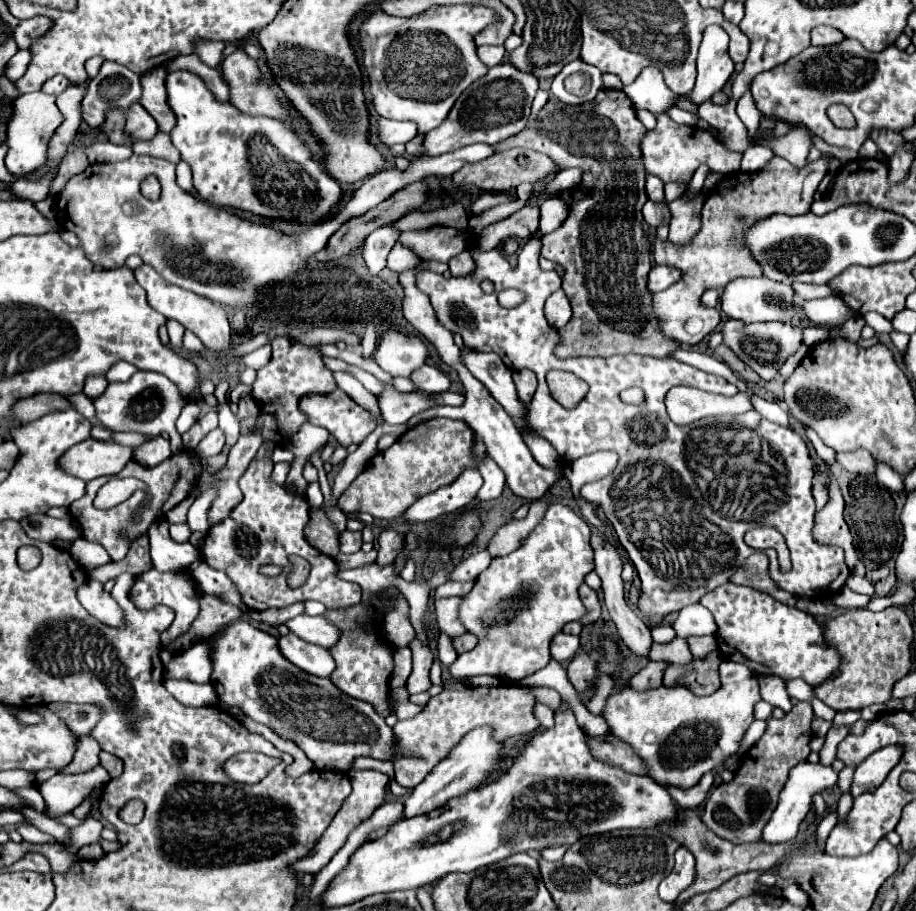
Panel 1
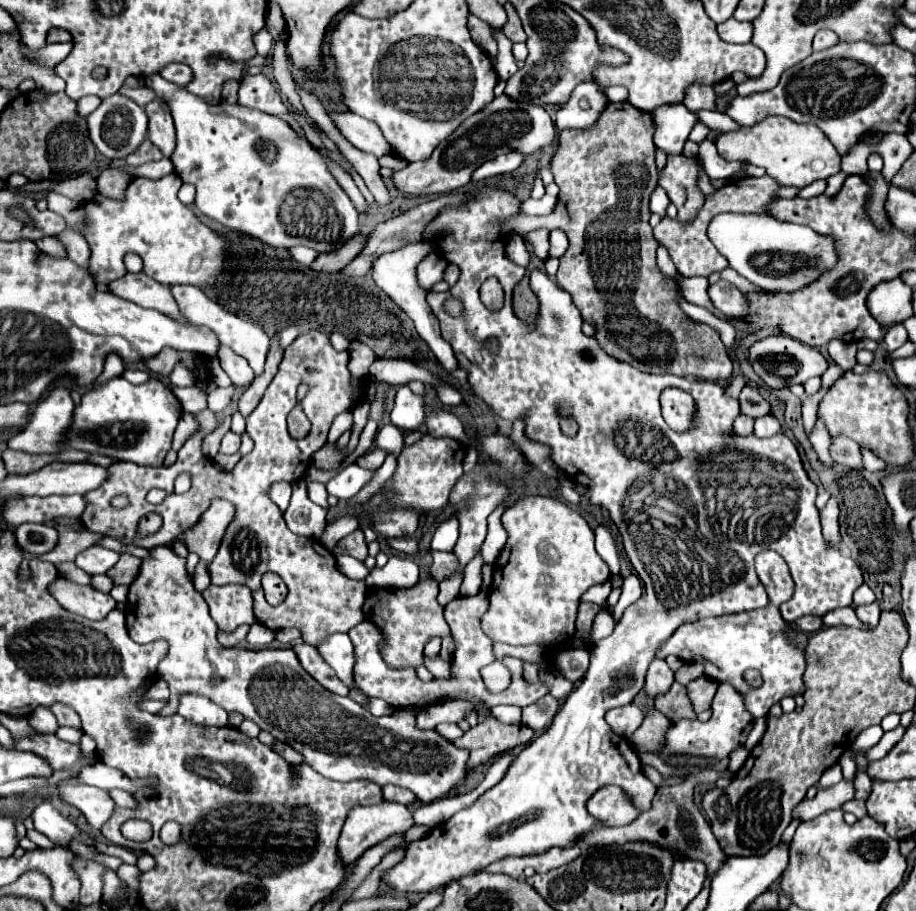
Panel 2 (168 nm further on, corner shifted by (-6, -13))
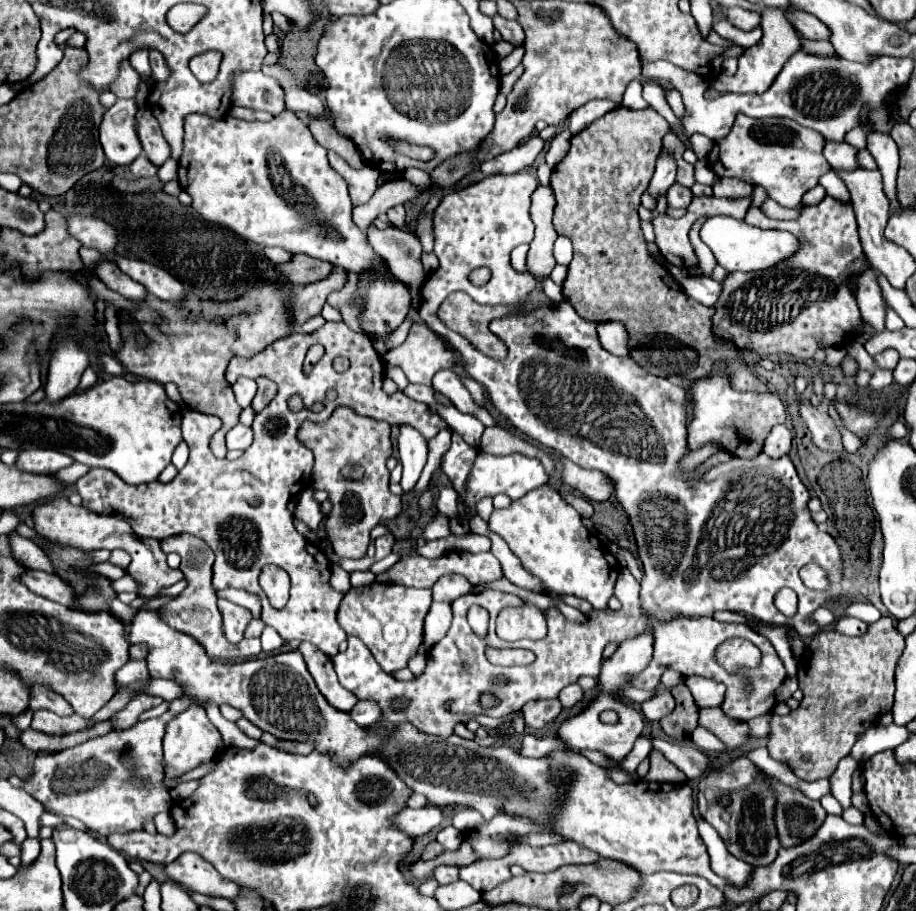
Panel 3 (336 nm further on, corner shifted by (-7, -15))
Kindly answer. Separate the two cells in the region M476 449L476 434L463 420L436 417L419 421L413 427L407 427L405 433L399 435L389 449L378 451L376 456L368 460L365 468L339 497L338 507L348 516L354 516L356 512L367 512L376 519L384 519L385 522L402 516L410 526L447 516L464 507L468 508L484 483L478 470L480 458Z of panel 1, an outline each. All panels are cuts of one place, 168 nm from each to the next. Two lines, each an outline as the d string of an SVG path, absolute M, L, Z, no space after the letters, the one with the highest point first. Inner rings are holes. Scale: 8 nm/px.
M436 417L419 421L413 427L407 427L405 433L399 435L389 449L378 451L376 456L368 460L365 468L339 497L338 507L348 516L354 516L356 512L367 512L376 519L384 519L385 522L393 521L401 517L405 509L414 504L419 497L453 484L469 469L478 469L480 458L476 449L476 434L463 420Z
M469 469L461 474L453 484L425 494L405 509L403 520L410 526L447 516L476 499L478 490L484 483L478 469Z

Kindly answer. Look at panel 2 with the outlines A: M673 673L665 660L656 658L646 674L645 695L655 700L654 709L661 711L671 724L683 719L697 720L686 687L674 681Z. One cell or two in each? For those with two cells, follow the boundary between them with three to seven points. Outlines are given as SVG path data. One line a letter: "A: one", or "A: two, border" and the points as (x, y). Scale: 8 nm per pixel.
A: two, border (674, 681), (670, 685), (670, 689), (653, 699)

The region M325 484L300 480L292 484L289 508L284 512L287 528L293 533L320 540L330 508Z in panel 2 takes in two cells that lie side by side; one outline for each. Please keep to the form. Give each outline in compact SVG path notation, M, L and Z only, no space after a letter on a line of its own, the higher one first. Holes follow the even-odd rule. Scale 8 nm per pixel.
M305 480L292 484L289 508L284 512L287 528L293 533L320 540L327 525L328 510L312 503L307 496Z
M306 481L307 496L315 505L319 505L322 509L329 510L330 505L327 501L327 490L325 484L317 483L317 481Z

